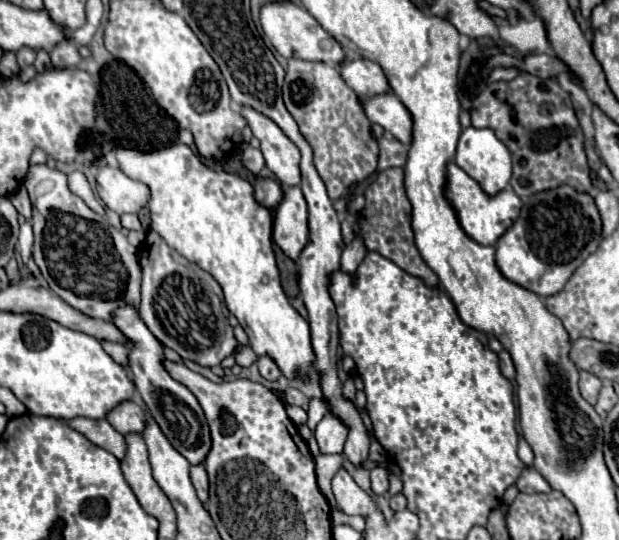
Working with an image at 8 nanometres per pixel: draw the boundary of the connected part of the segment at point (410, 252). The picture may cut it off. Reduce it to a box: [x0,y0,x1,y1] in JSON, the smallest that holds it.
[360,168,438,286]

